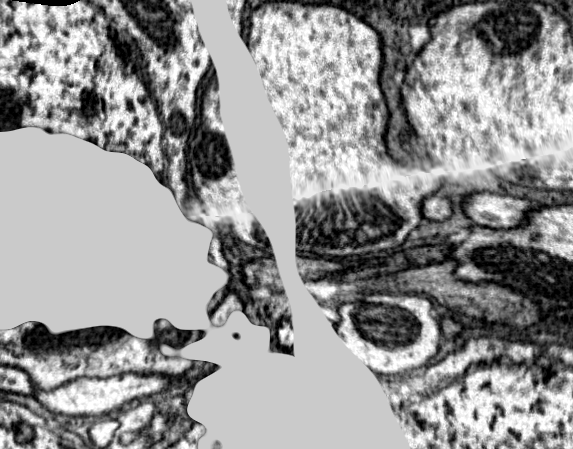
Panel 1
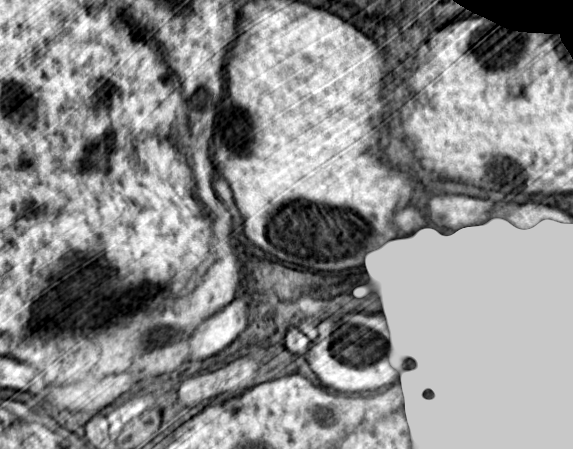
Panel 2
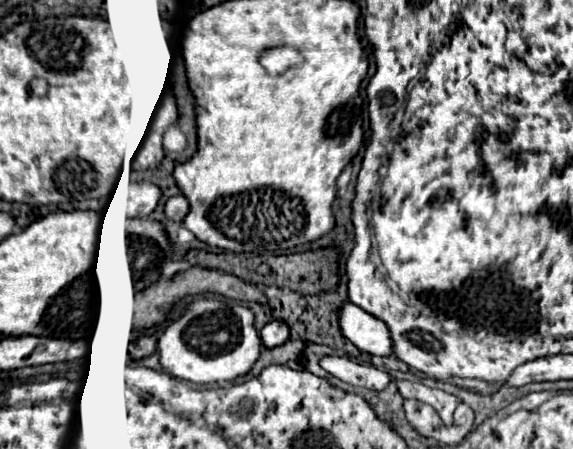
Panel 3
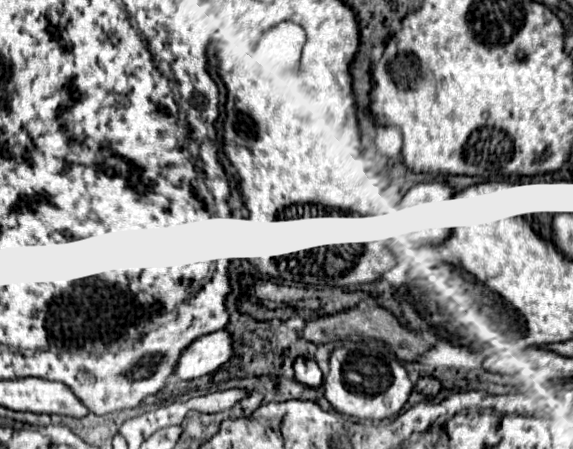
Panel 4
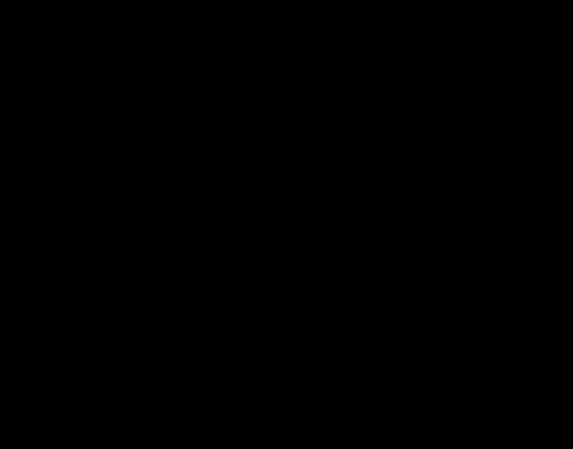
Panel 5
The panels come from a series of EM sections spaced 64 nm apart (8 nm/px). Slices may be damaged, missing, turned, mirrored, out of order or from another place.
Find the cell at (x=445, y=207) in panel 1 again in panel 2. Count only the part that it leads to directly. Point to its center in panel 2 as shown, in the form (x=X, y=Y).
(x=408, y=220)

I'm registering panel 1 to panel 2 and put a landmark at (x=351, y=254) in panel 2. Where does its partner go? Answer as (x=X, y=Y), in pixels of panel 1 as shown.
(x=372, y=239)

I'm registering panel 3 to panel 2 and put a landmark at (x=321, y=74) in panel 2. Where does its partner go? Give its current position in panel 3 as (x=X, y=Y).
(x=249, y=63)

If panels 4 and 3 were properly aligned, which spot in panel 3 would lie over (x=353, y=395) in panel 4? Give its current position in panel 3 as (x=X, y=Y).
(x=227, y=356)

